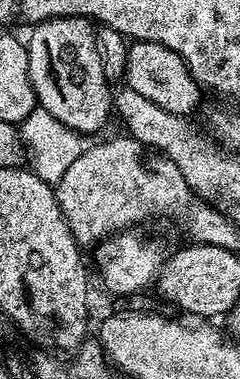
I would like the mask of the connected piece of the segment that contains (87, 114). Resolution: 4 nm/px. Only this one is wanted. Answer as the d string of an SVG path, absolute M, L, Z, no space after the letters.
M84 17L47 19L38 23L27 38L29 49L29 76L37 94L40 110L51 113L72 131L90 137L114 114L114 88L103 73L101 48L95 27Z

